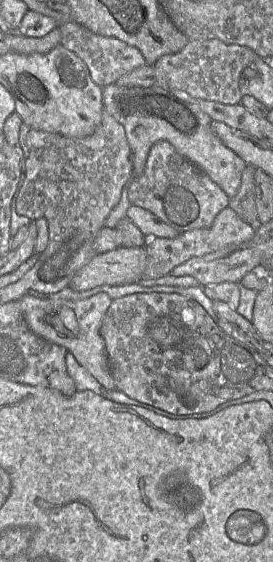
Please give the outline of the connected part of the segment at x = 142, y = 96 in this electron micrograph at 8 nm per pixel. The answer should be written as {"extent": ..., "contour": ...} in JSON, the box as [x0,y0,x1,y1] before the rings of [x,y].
{"extent":[103,84,247,198],"contour":[[[109,84],[103,87],[103,102],[104,109],[125,129],[133,153],[133,176],[143,174],[151,147],[158,141],[167,141],[177,153],[200,167],[229,198],[236,195],[247,164],[212,132],[211,117],[197,105],[156,84],[149,87]]]}

